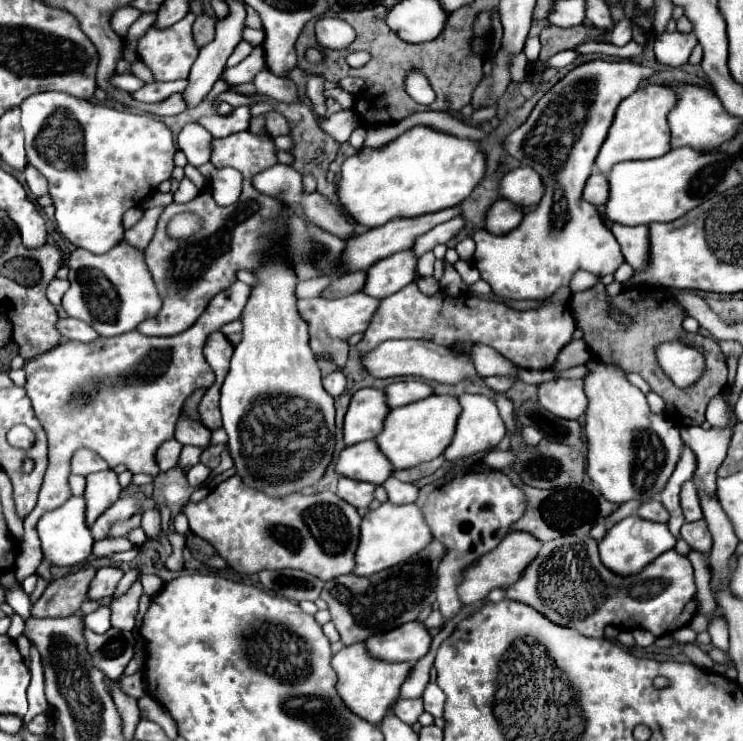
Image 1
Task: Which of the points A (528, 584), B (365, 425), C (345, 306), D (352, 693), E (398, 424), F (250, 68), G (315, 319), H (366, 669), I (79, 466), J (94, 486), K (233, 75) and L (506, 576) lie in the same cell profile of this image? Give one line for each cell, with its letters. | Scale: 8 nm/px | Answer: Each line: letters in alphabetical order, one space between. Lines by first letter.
A
B
C G
D H
E
F K
I
J
L

